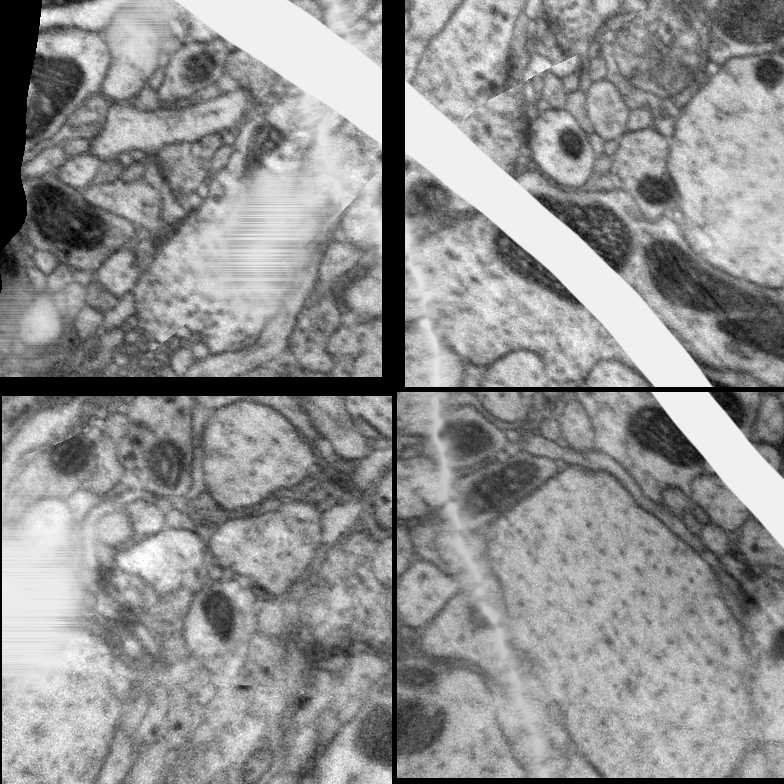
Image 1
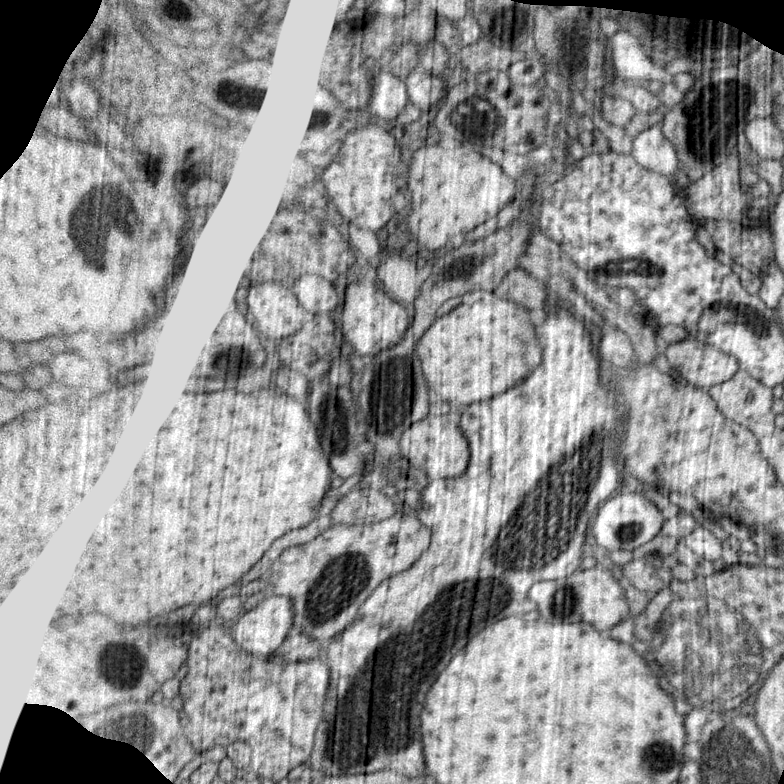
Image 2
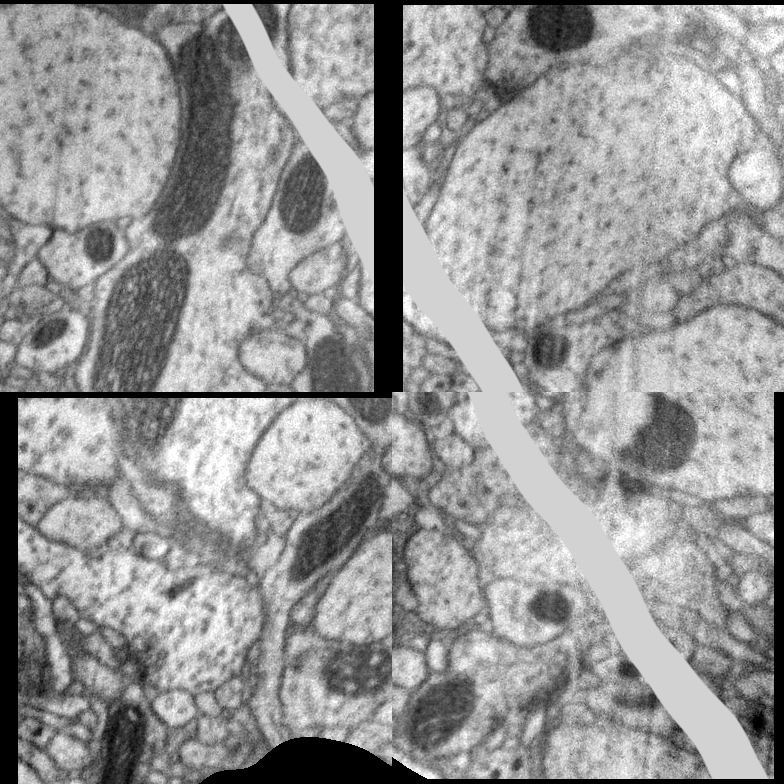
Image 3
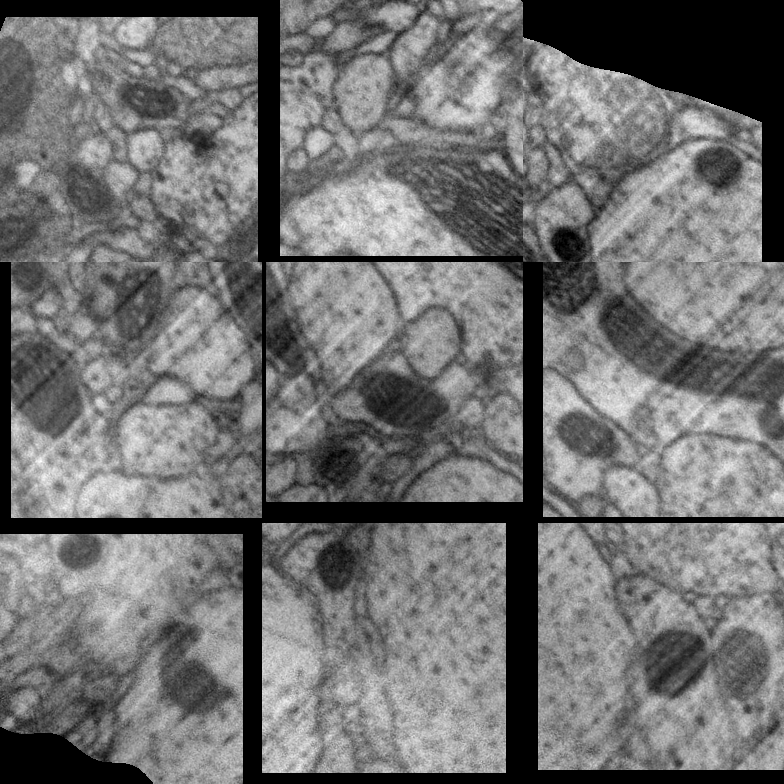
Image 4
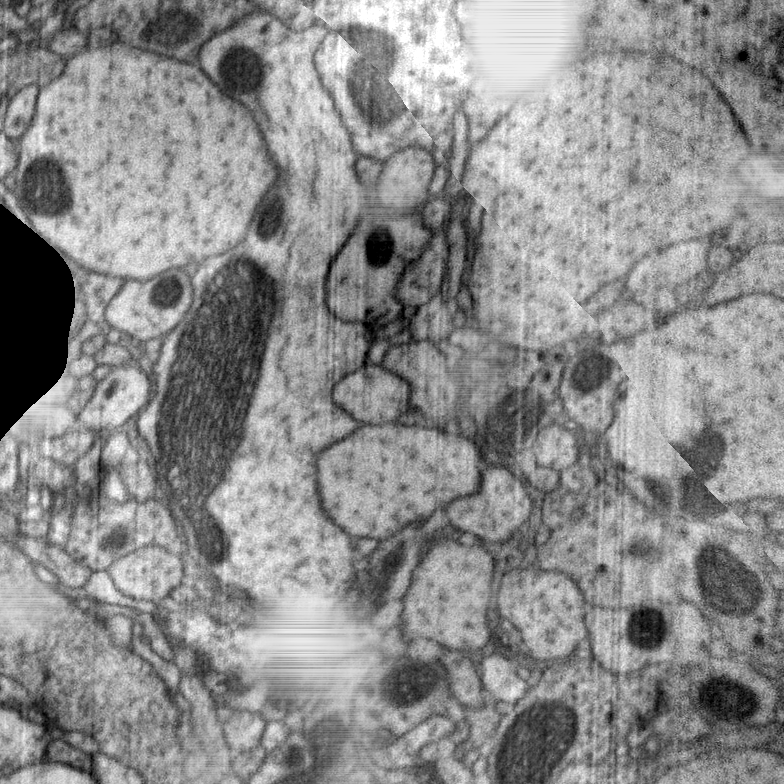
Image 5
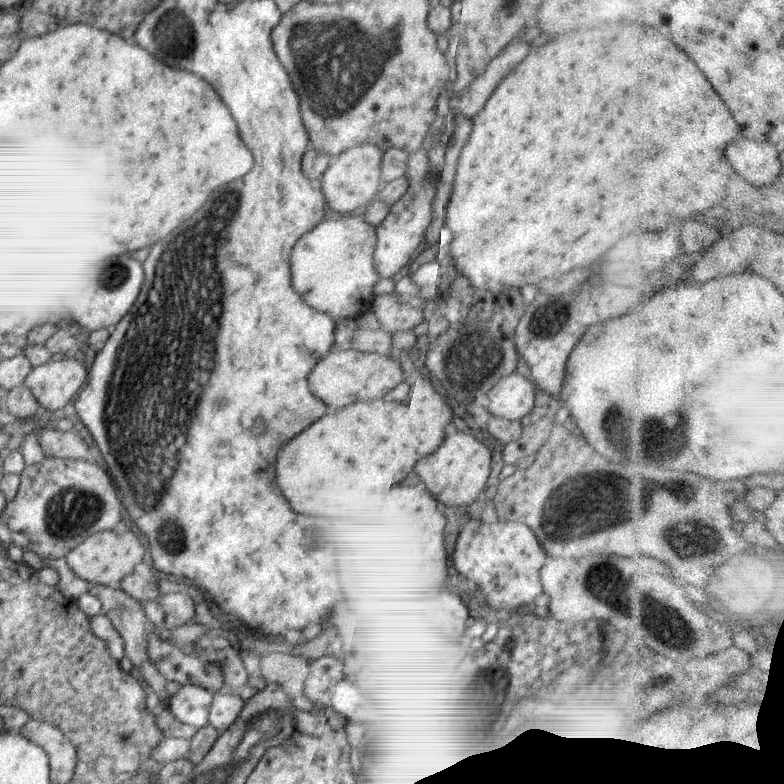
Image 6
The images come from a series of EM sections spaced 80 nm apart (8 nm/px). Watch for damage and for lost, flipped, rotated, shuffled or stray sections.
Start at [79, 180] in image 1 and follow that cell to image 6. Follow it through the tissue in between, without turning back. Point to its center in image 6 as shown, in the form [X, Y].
[63, 757]

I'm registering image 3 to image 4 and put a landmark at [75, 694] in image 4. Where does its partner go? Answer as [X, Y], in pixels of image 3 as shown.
[723, 546]

